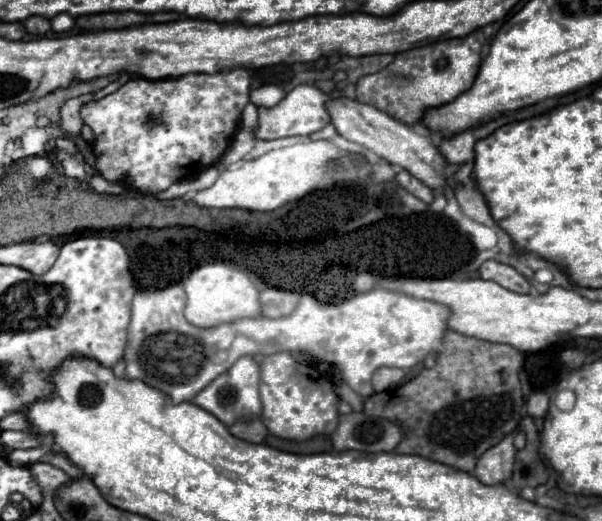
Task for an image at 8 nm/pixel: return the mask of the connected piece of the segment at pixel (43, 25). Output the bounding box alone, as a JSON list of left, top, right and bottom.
[25,16,51,36]

